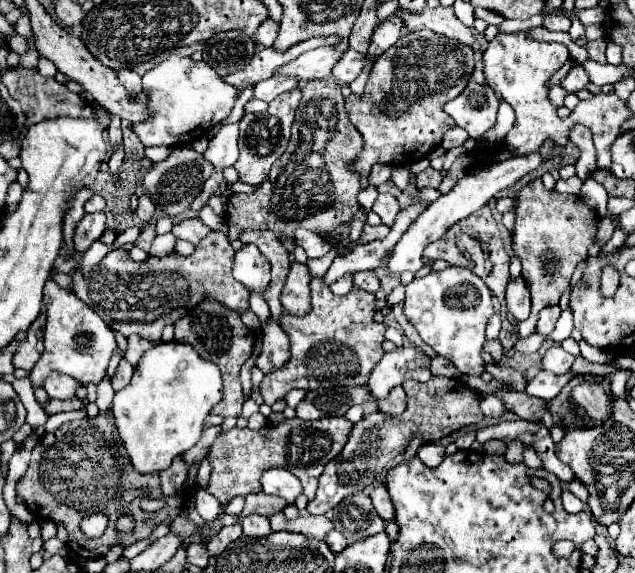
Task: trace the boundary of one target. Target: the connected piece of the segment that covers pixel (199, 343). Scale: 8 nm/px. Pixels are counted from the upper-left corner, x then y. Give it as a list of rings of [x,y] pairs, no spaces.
[[[205,299],[201,305],[197,305],[191,313],[181,317],[175,323],[175,339],[179,343],[189,343],[203,359],[213,361],[221,369],[223,377],[223,399],[213,407],[213,415],[219,417],[239,417],[243,407],[243,391],[239,381],[239,371],[245,365],[245,361],[251,357],[255,347],[255,333],[245,327],[241,321],[241,315],[235,311],[229,311],[221,303],[213,299]]]

